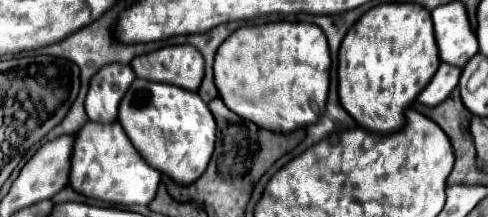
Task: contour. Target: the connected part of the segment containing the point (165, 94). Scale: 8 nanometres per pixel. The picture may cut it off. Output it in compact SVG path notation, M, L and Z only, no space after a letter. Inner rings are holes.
M136 79L120 103L118 121L126 129L140 155L154 169L168 175L176 183L196 181L212 159L216 121L198 93L190 93L174 85Z

